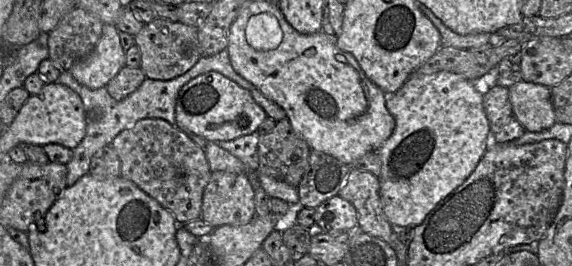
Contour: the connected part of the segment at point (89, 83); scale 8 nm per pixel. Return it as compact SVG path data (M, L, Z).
M103 24L95 49L68 70L81 85L90 89L105 87L126 66L118 32L115 25Z

